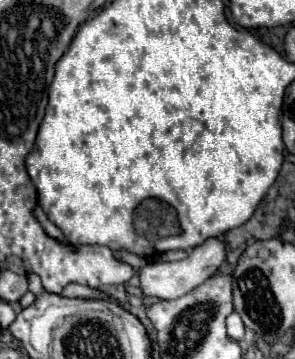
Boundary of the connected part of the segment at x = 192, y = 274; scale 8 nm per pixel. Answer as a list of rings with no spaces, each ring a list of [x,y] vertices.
[[[220,237],[206,239],[200,247],[192,249],[186,259],[174,261],[174,263],[150,263],[140,269],[140,285],[144,295],[158,297],[158,299],[178,299],[204,283],[208,277],[220,271],[220,267],[226,263],[226,243]]]

